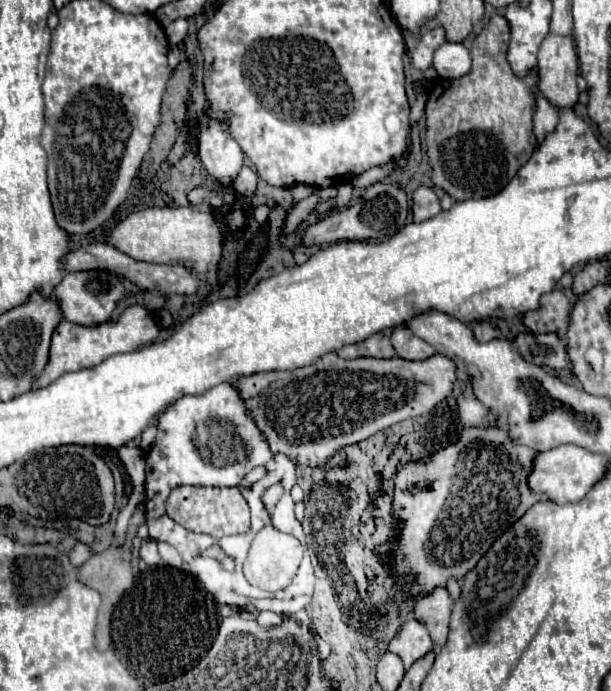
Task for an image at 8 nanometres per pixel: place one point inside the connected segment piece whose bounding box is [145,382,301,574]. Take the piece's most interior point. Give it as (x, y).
(236, 446)

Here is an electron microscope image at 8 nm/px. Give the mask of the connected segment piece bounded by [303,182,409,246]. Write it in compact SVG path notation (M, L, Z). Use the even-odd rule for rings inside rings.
M371 184L369 188L365 188L365 192L359 196L359 200L343 210L335 210L331 216L327 216L325 220L319 220L317 224L309 226L305 236L303 236L303 244L305 246L323 246L323 244L335 244L341 240L387 240L391 236L395 236L407 220L407 194L403 188L393 186L393 184Z

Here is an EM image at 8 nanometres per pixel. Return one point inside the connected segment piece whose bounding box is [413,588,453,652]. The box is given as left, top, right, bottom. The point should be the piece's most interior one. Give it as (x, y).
(434, 611)

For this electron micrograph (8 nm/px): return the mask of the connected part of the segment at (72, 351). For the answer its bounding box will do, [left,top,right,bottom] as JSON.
[31,304,159,388]

